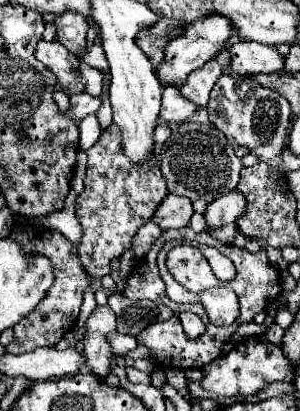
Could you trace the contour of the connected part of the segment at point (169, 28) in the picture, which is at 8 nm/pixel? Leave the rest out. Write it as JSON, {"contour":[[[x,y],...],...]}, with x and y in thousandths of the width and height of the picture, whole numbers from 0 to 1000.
{"contour":[[[530,44],[530,54],[503,68],[483,68],[457,83],[457,112],[497,136],[510,165],[550,151],[550,112],[577,92],[570,78],[610,68],[610,54],[563,54],[563,44]]]}

